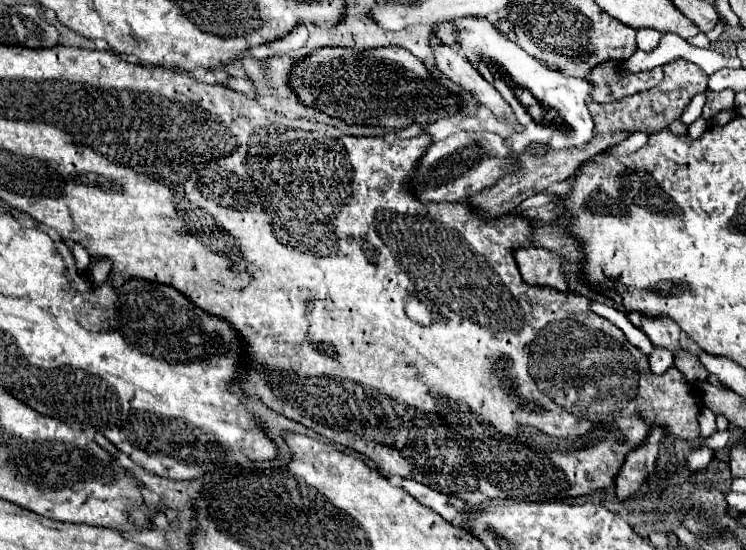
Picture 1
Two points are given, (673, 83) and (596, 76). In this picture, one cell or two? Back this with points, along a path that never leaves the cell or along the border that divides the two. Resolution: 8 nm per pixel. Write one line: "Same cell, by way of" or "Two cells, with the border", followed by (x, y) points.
Two cells, with the border (589, 97), (594, 102), (602, 104), (616, 103), (624, 98), (629, 98), (634, 94), (657, 86), (663, 80), (663, 67)

